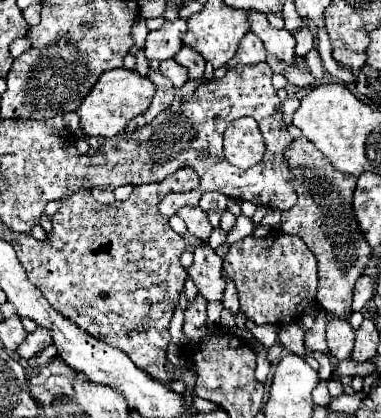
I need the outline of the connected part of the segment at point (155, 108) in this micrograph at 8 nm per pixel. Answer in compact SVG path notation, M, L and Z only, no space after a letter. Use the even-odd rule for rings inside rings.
M149 71L147 77L155 85L155 89L157 89L155 97L151 101L151 107L149 107L149 111L145 115L139 115L139 119L129 121L127 127L125 127L125 131L137 131L139 127L149 125L161 111L169 109L171 103L173 103L173 83L167 77L163 77L159 71Z

